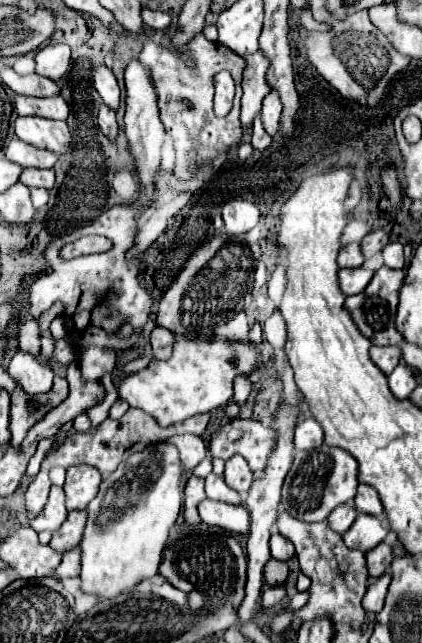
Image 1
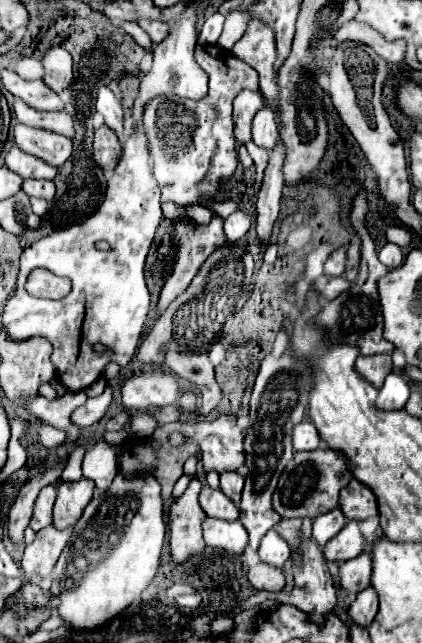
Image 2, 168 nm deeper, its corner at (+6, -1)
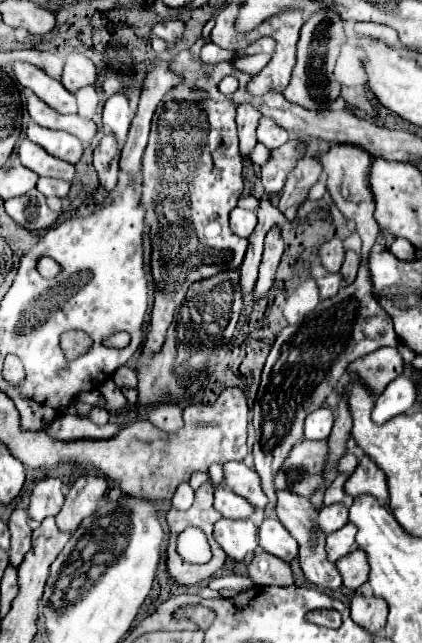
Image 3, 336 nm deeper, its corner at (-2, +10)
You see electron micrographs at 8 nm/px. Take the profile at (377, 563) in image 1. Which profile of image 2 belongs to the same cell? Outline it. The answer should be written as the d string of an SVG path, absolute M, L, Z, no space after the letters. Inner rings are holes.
M362 552L360 556L342 562L338 566L338 586L346 592L362 592L370 586L370 554Z

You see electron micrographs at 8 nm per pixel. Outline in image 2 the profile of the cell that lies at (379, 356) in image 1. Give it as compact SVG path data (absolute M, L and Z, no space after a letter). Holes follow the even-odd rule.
M382 354L382 356L358 356L356 372L366 382L370 382L376 390L380 390L382 384L384 384L384 378L392 372L392 358L390 358L390 354Z

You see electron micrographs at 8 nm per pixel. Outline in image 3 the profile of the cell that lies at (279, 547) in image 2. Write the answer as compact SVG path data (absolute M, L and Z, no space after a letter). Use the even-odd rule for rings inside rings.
M274 515L260 525L258 537L260 537L260 547L266 553L272 553L286 563L290 563L298 555L296 539L286 531L286 527Z

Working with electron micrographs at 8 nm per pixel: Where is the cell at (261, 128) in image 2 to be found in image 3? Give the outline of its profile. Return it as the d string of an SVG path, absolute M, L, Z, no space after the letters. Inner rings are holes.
M262 117L258 125L258 141L264 143L268 149L276 149L288 141L288 131L276 125L274 119Z

